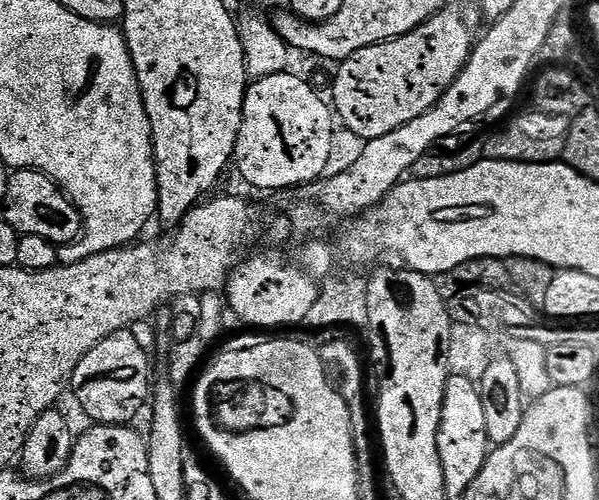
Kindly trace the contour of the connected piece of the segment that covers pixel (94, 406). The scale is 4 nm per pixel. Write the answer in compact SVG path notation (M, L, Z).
M129 329L108 335L76 367L70 389L78 405L99 425L130 425L140 410L147 408L152 397L150 381L151 354L140 347Z

